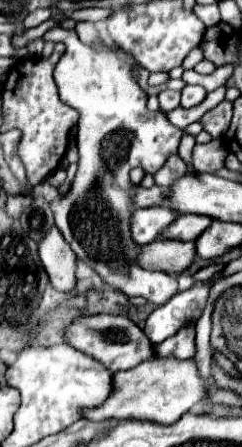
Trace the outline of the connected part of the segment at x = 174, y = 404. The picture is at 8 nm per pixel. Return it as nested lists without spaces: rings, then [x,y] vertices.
[[[151,357],[143,363],[139,363],[133,369],[117,371],[113,373],[113,387],[111,395],[99,405],[91,409],[83,409],[81,417],[89,421],[105,421],[105,419],[139,419],[139,421],[151,421],[159,425],[175,423],[183,413],[193,409],[199,401],[203,401],[207,391],[213,387],[213,379],[199,379],[199,371],[195,361],[177,361],[171,357],[157,359]]]

